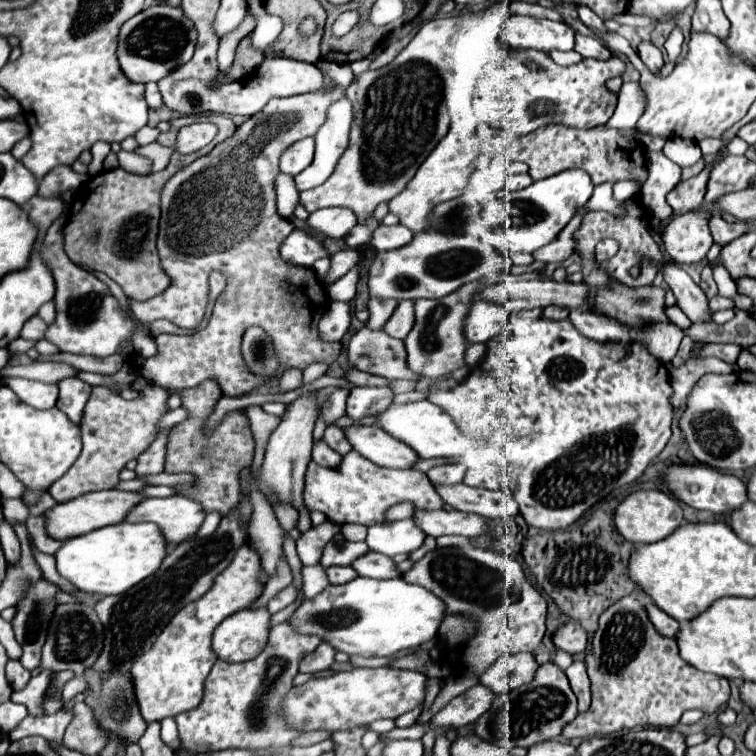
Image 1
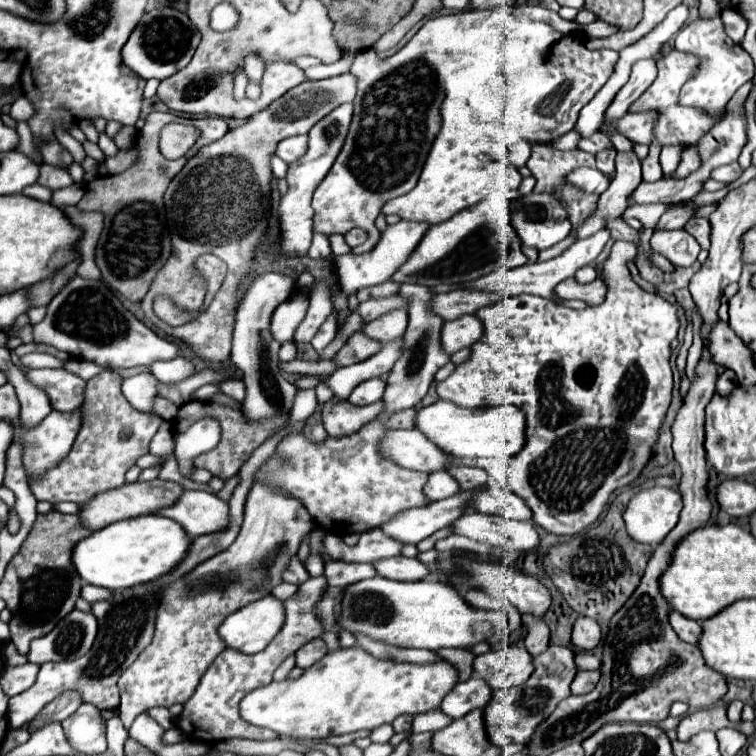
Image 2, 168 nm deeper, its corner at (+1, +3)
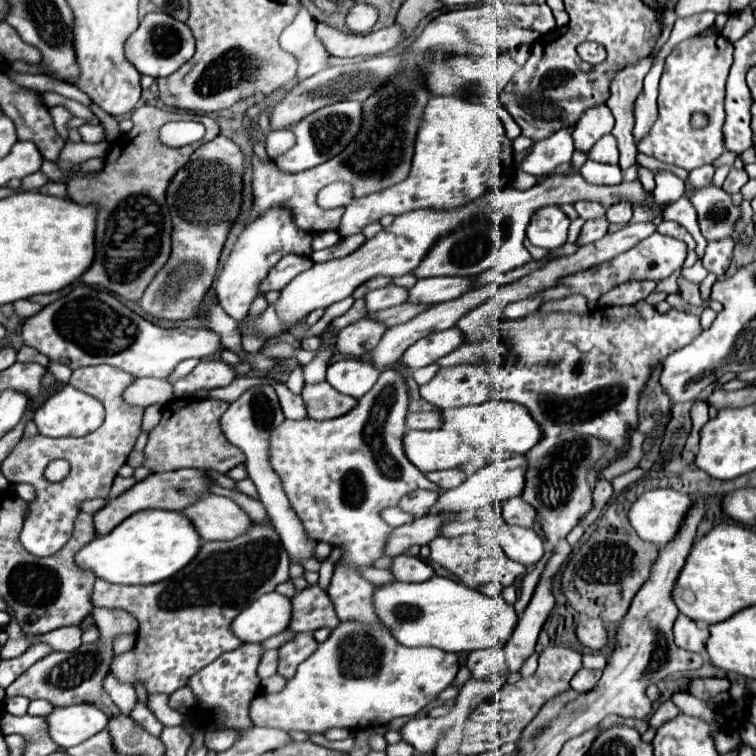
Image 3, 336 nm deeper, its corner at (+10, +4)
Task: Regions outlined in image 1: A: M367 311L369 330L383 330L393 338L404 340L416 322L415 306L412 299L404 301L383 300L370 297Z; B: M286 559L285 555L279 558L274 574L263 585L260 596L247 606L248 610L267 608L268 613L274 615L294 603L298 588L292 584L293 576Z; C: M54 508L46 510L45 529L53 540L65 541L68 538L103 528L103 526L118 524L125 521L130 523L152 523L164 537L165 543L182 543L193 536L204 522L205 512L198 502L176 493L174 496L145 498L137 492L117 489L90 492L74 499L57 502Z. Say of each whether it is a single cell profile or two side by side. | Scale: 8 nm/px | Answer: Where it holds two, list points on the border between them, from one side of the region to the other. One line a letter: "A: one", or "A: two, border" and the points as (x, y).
A: two, border (399, 303), (383, 326), (383, 329)
B: two, border (291, 584), (282, 589), (267, 604), (267, 607)
C: two, border (145, 498), (137, 502), (124, 515), (125, 520)

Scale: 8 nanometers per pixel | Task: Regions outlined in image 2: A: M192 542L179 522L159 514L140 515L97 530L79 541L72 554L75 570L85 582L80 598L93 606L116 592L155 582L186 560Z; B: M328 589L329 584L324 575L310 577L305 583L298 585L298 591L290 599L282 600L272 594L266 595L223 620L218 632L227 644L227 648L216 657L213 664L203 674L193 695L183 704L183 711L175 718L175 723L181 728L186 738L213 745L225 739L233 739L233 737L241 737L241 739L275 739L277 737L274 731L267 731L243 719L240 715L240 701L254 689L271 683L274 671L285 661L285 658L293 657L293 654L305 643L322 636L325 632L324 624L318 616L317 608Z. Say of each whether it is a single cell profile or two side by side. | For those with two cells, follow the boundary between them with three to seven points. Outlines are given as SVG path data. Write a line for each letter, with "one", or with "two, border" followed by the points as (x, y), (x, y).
A: two, border (85, 583), (104, 586), (107, 589), (116, 591)
B: two, border (284, 600), (284, 622), (274, 637), (261, 650), (246, 653), (236, 648), (227, 648)

